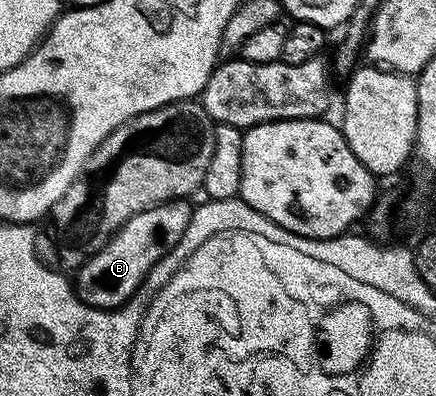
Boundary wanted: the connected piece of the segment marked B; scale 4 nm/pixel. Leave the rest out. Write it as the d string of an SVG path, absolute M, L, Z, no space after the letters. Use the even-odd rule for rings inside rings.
M173 200L146 208L146 212L138 212L138 216L126 220L124 227L75 275L74 289L82 301L100 310L114 310L124 305L144 282L150 268L182 240L182 232L186 232L186 224L190 224L192 207L191 201Z

